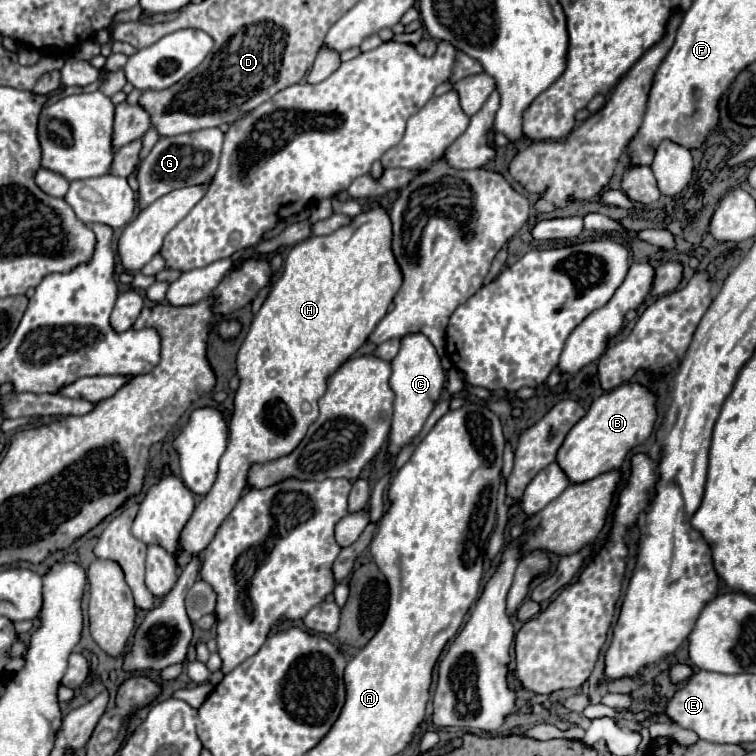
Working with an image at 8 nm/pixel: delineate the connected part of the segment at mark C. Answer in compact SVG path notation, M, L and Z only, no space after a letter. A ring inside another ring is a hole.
M423 334L405 336L399 354L391 360L391 366L393 366L393 374L389 378L389 386L395 392L395 404L393 404L395 412L393 412L393 424L387 444L387 458L395 458L407 444L413 442L415 436L419 436L445 386L445 370L441 368L433 344Z

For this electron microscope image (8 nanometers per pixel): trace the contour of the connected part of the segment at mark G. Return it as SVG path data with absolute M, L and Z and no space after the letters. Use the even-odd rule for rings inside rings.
M205 128L171 138L159 138L159 142L153 146L149 156L141 162L141 168L137 172L139 206L147 208L151 202L155 202L157 198L165 196L171 190L209 182L217 172L221 146L223 146L223 132L219 128Z

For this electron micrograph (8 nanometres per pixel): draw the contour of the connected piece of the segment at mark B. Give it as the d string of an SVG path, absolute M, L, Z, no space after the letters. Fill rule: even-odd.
M621 384L619 388L599 396L587 414L569 430L557 452L557 464L567 474L571 484L583 484L603 472L617 470L627 452L649 438L655 418L655 396L639 384Z

